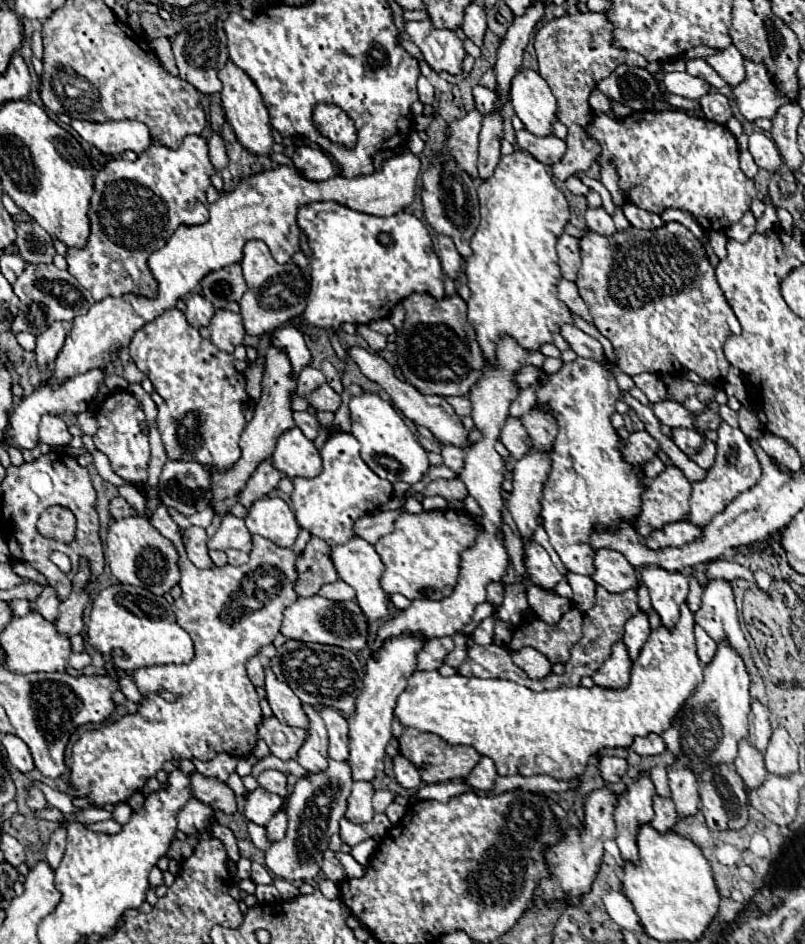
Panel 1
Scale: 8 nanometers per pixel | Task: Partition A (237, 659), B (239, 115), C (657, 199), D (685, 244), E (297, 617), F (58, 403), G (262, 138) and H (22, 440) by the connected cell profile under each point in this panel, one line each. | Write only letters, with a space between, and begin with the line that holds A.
A
B G
C
D
E
F H

